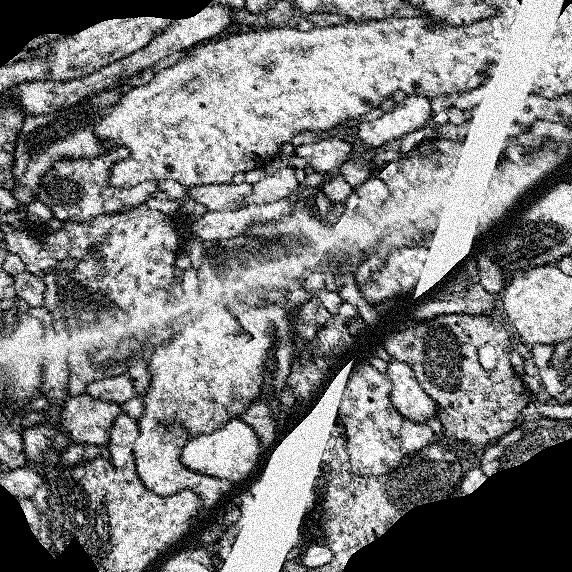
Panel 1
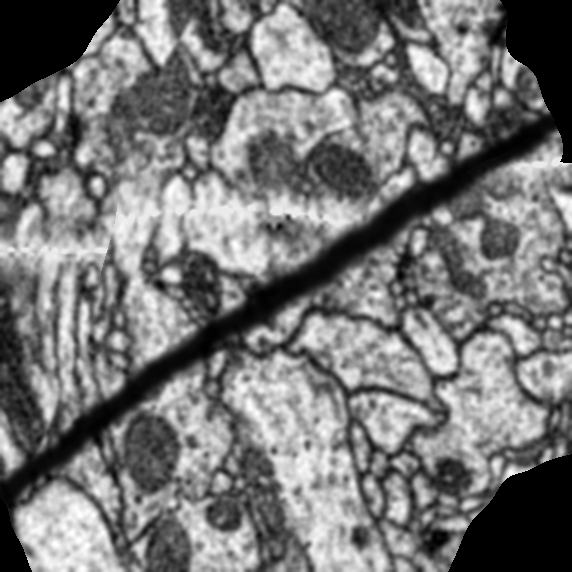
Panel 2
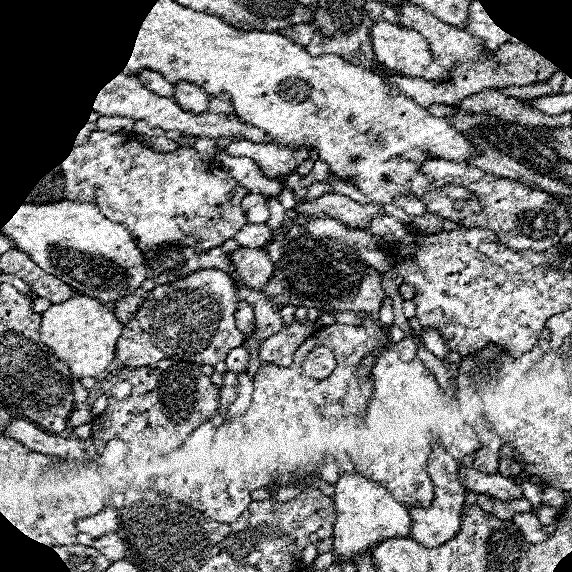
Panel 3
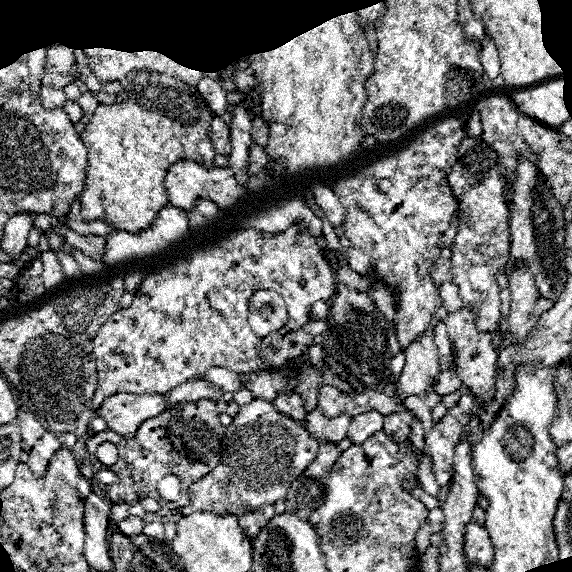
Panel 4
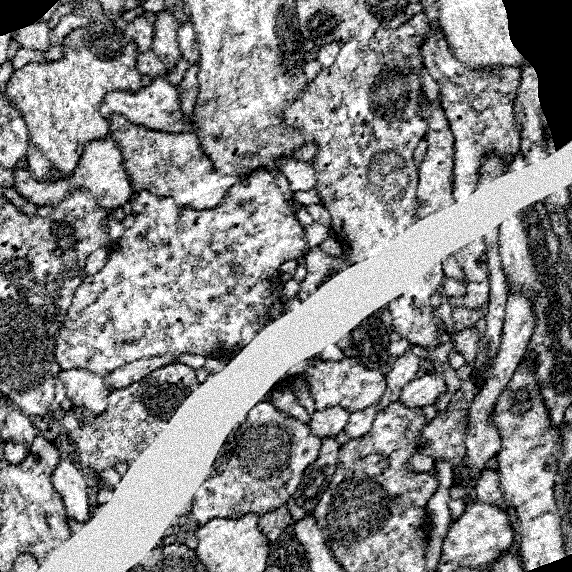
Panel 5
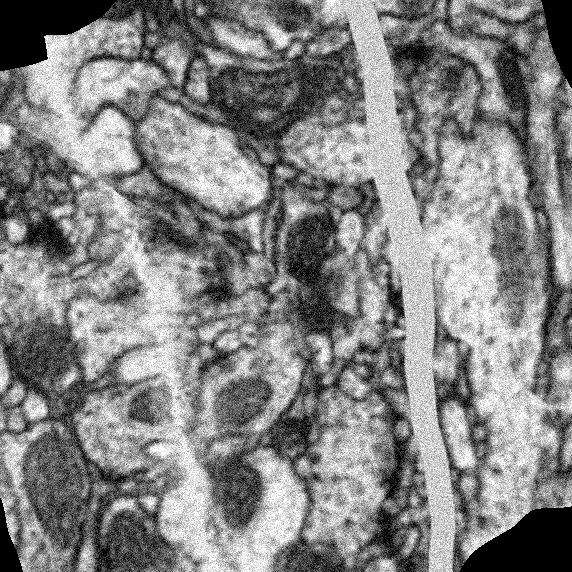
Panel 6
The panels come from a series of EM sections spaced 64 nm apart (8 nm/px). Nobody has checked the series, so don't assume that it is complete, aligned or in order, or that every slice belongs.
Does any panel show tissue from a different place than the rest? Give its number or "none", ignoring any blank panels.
none

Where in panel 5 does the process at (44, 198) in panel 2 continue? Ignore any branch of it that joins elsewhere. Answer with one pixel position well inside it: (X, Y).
(442, 438)

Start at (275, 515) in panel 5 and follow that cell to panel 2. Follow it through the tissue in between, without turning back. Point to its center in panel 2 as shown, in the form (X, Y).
(241, 74)

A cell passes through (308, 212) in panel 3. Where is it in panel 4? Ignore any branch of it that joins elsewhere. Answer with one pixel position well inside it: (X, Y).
(419, 370)

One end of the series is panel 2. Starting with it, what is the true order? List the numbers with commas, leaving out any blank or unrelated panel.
2, 5, 4, 3, 1, 6

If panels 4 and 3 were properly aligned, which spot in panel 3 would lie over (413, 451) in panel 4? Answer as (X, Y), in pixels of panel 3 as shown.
(243, 180)

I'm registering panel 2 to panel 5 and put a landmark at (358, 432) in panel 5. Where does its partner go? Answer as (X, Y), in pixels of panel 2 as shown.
(174, 184)

